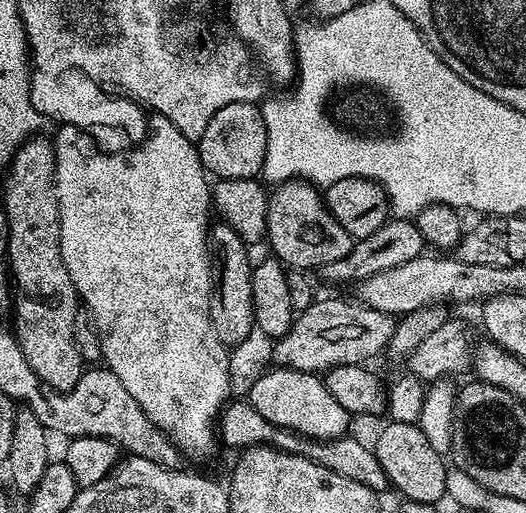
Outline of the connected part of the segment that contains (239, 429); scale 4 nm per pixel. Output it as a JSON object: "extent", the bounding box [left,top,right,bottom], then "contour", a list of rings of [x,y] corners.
{"extent":[218,400,389,495],"contour":[[[233,400],[225,404],[218,418],[218,437],[235,451],[251,449],[253,445],[270,445],[273,449],[280,449],[283,453],[296,453],[299,457],[310,459],[330,471],[334,475],[342,475],[346,479],[354,479],[354,483],[362,483],[362,487],[370,487],[377,495],[383,494],[383,489],[389,488],[386,475],[378,463],[375,452],[368,449],[353,435],[337,437],[335,441],[314,441],[311,437],[302,437],[292,429],[282,429],[278,425],[271,425],[247,400]]]}

